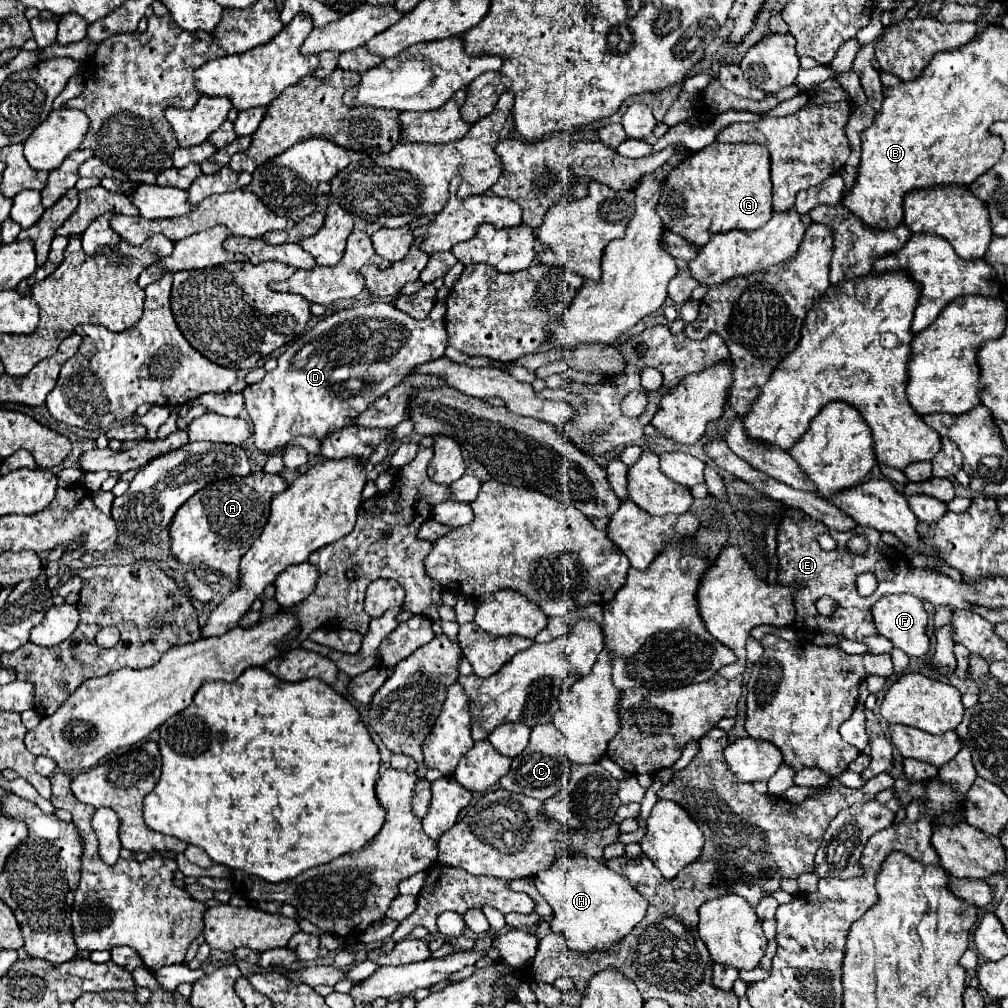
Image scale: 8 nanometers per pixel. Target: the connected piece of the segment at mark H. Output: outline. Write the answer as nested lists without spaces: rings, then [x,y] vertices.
[[[561,855],[549,871],[541,871],[535,875],[535,885],[543,899],[553,907],[551,931],[563,935],[573,951],[607,951],[609,947],[621,943],[621,939],[645,917],[647,911],[647,901],[629,885],[623,875],[617,875],[605,863],[585,859],[583,855]]]

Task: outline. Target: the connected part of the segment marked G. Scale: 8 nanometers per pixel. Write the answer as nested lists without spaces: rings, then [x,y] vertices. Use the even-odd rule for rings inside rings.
[[[707,145],[671,169],[661,191],[657,213],[669,231],[697,247],[703,247],[715,233],[763,227],[773,215],[769,151],[761,145]]]

